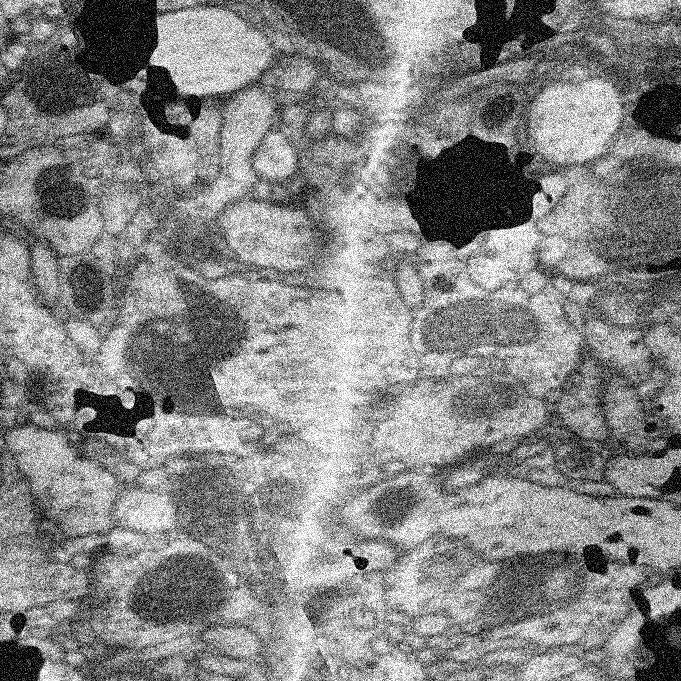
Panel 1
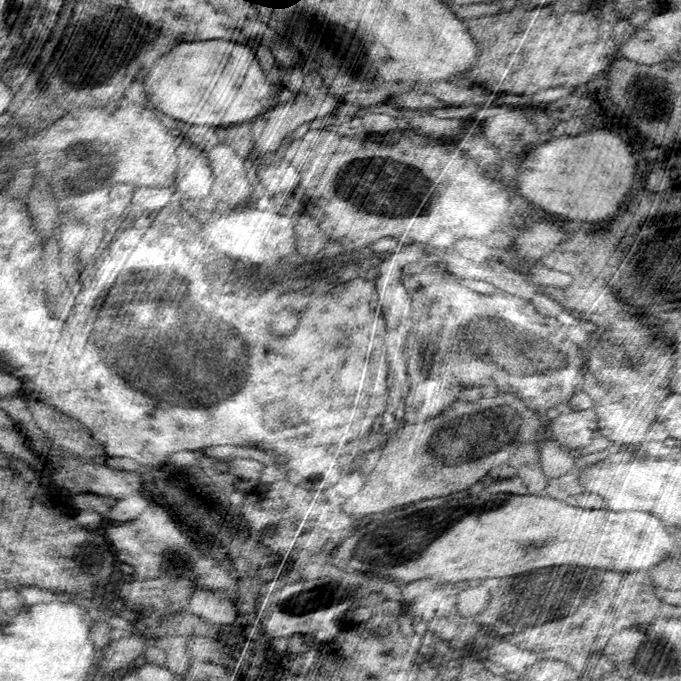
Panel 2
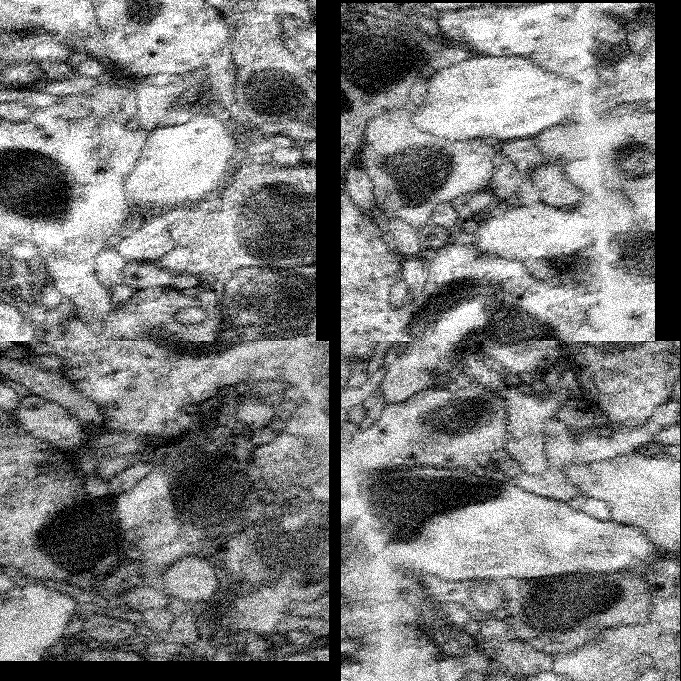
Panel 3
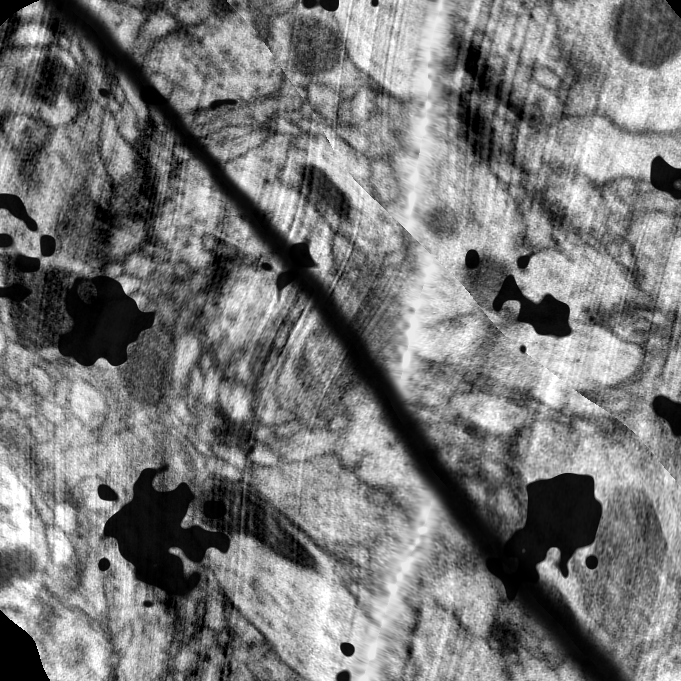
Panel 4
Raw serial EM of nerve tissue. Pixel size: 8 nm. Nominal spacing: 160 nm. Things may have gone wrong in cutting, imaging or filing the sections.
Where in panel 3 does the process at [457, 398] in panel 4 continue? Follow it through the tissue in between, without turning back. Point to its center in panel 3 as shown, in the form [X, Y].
[153, 242]

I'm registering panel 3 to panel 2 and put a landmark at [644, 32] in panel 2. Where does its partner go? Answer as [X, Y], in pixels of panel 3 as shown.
[256, 23]

